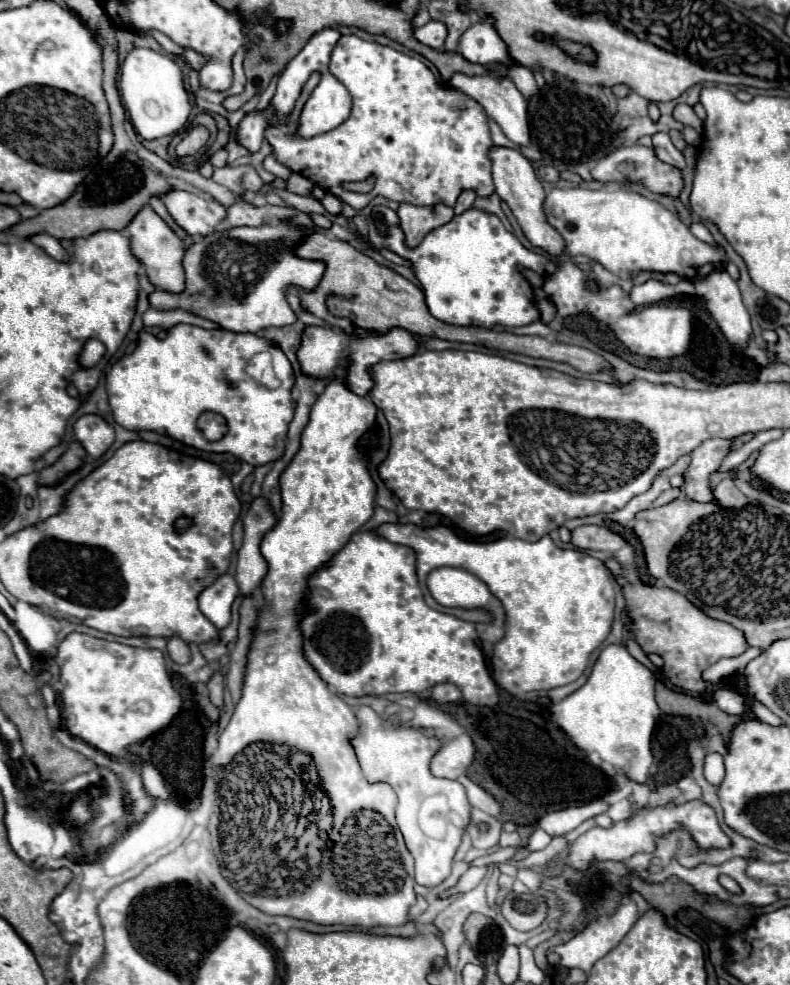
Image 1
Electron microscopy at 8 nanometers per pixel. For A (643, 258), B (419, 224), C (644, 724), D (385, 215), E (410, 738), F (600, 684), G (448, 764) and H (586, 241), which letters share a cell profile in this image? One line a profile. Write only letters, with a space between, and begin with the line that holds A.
A H
B
C F
D
E
G

